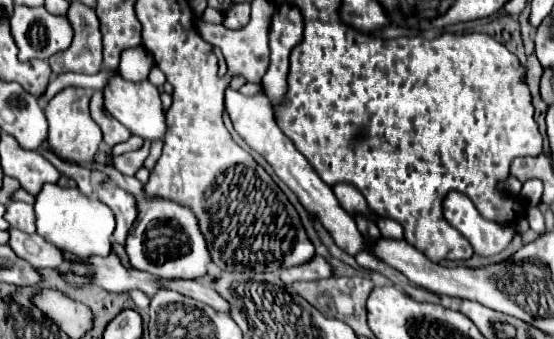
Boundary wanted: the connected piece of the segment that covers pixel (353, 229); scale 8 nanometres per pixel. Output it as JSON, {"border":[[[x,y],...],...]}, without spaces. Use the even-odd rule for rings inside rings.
{"border":[[[227,87],[225,91],[225,109],[233,121],[235,131],[243,137],[243,141],[255,149],[259,155],[263,155],[267,159],[267,163],[273,167],[275,175],[297,195],[297,199],[301,201],[303,207],[307,207],[309,213],[317,215],[317,219],[323,223],[323,227],[331,233],[333,241],[337,243],[337,247],[341,247],[345,253],[355,255],[365,247],[363,235],[359,233],[355,219],[349,217],[337,203],[337,197],[333,195],[331,187],[325,185],[319,175],[315,173],[315,169],[309,165],[309,161],[295,149],[295,145],[291,143],[291,139],[277,127],[275,117],[273,117],[273,107],[269,107],[269,97],[265,93],[257,93],[253,97],[245,97],[239,91],[233,91]]]}

